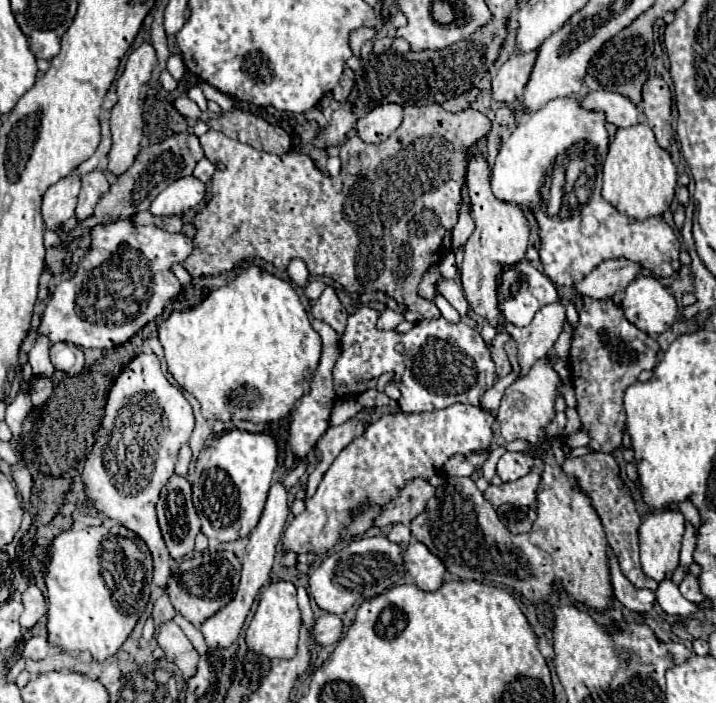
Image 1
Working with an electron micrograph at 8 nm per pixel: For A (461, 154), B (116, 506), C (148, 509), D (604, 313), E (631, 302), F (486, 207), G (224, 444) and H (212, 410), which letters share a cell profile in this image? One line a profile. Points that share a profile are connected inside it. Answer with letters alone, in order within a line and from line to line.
A
B C
D
E
F
G
H

